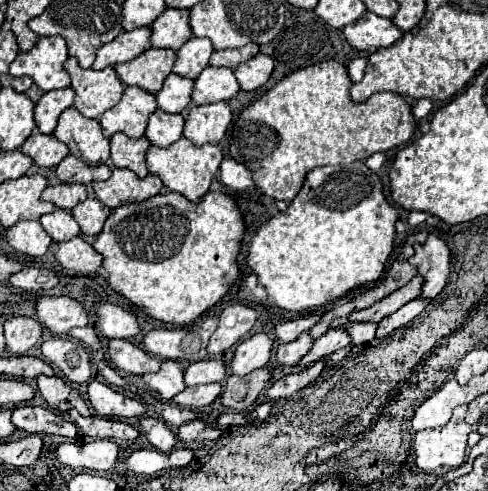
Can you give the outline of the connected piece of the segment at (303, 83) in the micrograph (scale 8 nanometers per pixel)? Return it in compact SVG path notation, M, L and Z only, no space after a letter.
M324 60L308 68L296 70L270 88L264 96L252 102L232 126L230 156L252 170L252 178L264 194L276 200L294 200L300 192L304 178L316 166L342 164L354 160L366 160L374 152L386 152L408 142L416 130L416 118L412 106L400 94L372 94L366 102L354 102L350 98L352 80L344 64L336 60Z

